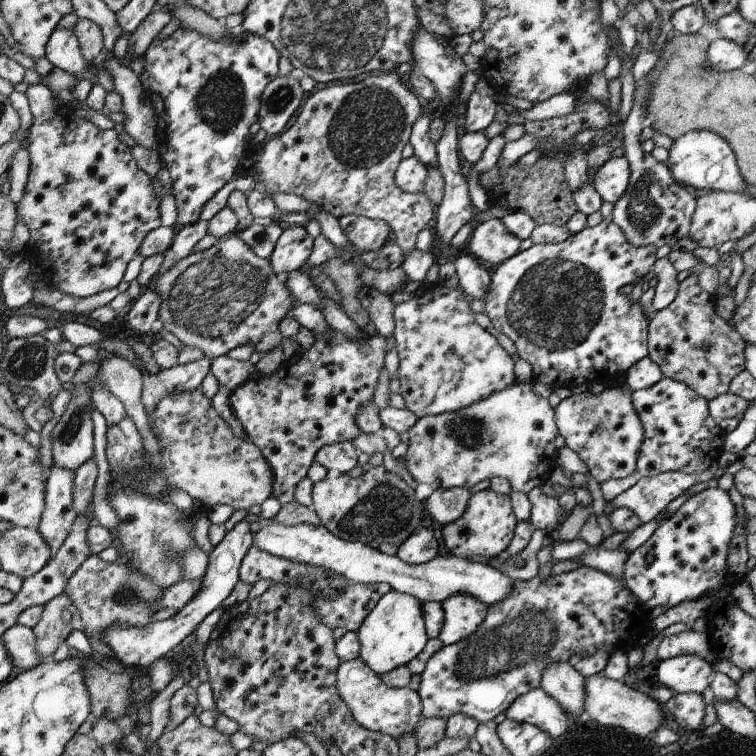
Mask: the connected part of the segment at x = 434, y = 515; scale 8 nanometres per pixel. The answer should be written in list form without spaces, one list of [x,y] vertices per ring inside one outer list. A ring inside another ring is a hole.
[[[463,487],[434,489],[430,497],[424,501],[427,515],[442,526],[448,526],[466,512],[470,498],[470,492]]]

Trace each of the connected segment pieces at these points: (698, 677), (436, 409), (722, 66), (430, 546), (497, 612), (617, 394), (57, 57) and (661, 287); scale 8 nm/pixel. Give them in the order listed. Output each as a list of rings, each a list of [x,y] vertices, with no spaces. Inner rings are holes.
[[[680,655],[659,663],[658,680],[675,694],[698,693],[711,683],[712,664],[698,655]]]
[[[439,280],[433,284],[434,290],[429,290],[429,286],[430,284],[424,283],[414,298],[396,306],[394,310],[396,330],[393,338],[400,357],[397,378],[400,381],[399,396],[404,398],[406,409],[417,419],[455,412],[516,383],[512,356],[488,330],[474,322],[474,312],[470,309],[472,298],[460,286],[445,288]]]
[[[726,39],[709,42],[706,50],[708,66],[716,72],[750,69],[752,65],[748,63],[748,55],[743,44],[734,44]]]
[[[425,524],[402,542],[398,547],[397,556],[410,566],[418,566],[435,558],[438,554],[438,546],[432,530],[429,530]]]
[[[588,566],[574,568],[558,576],[548,576],[542,580],[536,576],[528,582],[514,581],[512,592],[494,606],[488,606],[486,620],[476,628],[470,638],[440,648],[422,672],[418,695],[422,700],[424,718],[448,719],[454,714],[466,714],[478,723],[489,722],[512,706],[512,702],[530,690],[540,687],[542,674],[552,662],[569,662],[572,656],[586,654],[591,657],[598,650],[626,650],[642,646],[642,635],[653,632],[650,619],[651,610],[629,592],[623,578],[612,578],[610,574]]]
[[[621,386],[605,388],[600,394],[590,391],[572,394],[555,408],[555,424],[566,447],[578,454],[588,468],[587,476],[598,483],[624,479],[634,473],[638,450],[644,440],[642,422],[632,404],[632,391]]]
[[[56,30],[46,46],[45,58],[52,62],[54,67],[72,74],[76,82],[80,79],[90,80],[93,85],[96,83],[96,76],[92,76],[88,70],[91,64],[82,56],[73,30]]]
[[[667,257],[658,258],[653,270],[656,273],[656,277],[658,277],[658,283],[652,306],[654,306],[654,309],[658,312],[670,306],[676,298],[680,283],[678,283],[678,273]]]

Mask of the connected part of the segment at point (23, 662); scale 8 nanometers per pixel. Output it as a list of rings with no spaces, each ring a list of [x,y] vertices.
[[[17,624],[6,630],[1,638],[10,652],[14,668],[32,670],[43,661],[36,650],[36,636],[32,628]]]

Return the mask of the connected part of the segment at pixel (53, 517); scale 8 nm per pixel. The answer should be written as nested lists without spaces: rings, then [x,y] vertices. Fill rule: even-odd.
[[[51,467],[45,483],[45,508],[42,512],[38,531],[48,542],[50,551],[58,552],[77,521],[77,508],[74,507],[74,470]]]

